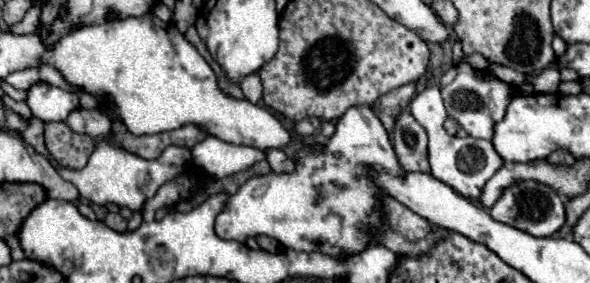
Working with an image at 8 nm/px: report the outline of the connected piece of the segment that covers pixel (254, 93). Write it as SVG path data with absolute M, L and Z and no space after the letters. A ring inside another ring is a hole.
M258 73L248 75L248 77L240 83L240 87L242 87L242 91L244 91L244 95L246 95L246 99L248 99L248 101L258 103L258 101L262 99L262 83L260 83Z

